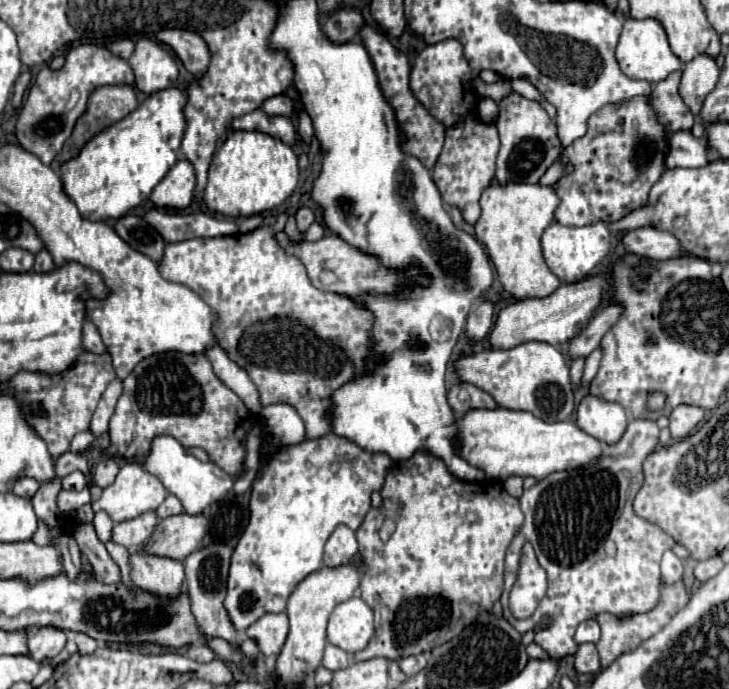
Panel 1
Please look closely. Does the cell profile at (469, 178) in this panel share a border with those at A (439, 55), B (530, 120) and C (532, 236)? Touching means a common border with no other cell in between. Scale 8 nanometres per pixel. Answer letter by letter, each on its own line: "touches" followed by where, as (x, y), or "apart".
A: touches (459, 117)
B: touches (498, 150)
C: touches (479, 203)

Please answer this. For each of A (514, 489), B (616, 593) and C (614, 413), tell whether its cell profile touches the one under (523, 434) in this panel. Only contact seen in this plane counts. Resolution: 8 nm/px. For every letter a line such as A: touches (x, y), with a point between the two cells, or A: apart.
A: touches (512, 476)
B: touches (575, 467)
C: touches (587, 433)

